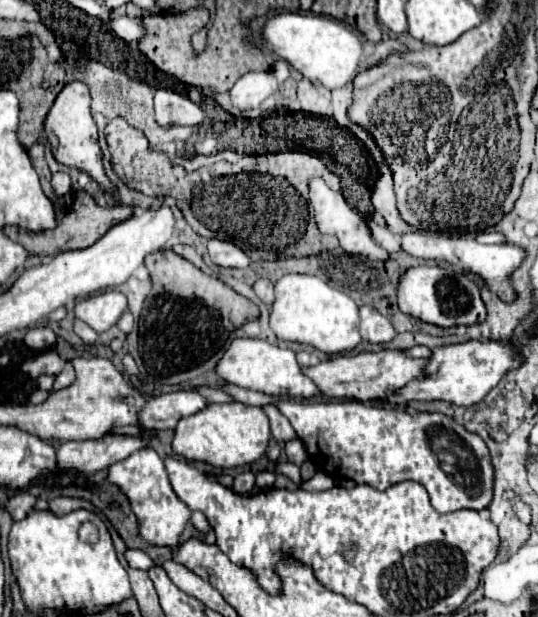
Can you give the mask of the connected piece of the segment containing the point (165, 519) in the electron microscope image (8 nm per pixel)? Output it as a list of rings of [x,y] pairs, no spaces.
[[[152,448],[138,450],[126,460],[112,464],[108,480],[120,486],[122,492],[126,492],[130,506],[140,522],[140,534],[144,540],[148,540],[150,544],[170,546],[170,548],[180,542],[180,534],[186,522],[190,520],[190,508],[174,494],[168,482],[168,474],[164,470],[164,462]]]

